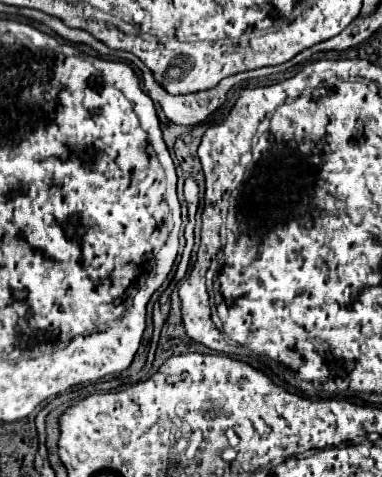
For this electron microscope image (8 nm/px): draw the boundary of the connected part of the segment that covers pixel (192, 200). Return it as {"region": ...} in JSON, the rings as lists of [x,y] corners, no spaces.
{"region":[[[187,177],[187,181],[185,181],[185,201],[189,207],[189,225],[193,227],[197,205],[199,205],[199,187],[197,187],[195,179],[191,179],[191,177]]]}

